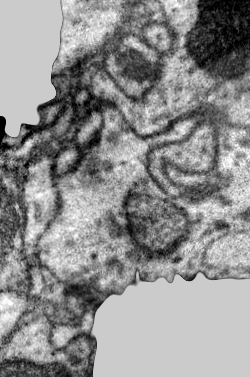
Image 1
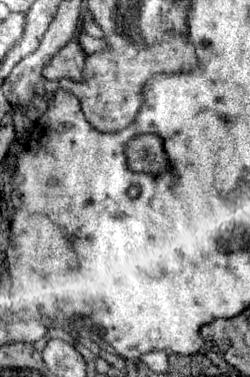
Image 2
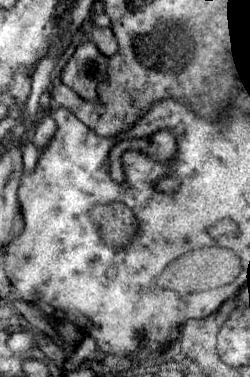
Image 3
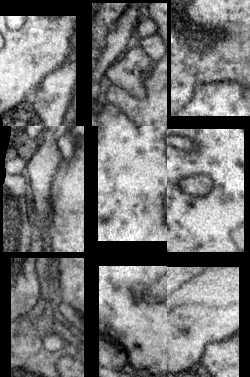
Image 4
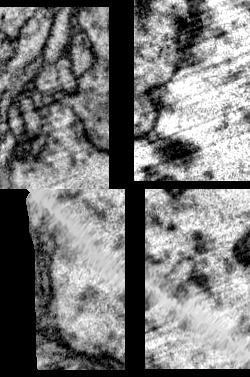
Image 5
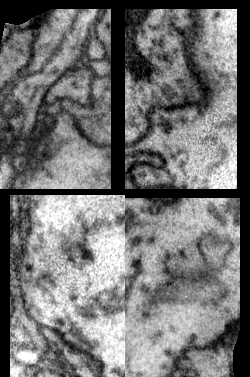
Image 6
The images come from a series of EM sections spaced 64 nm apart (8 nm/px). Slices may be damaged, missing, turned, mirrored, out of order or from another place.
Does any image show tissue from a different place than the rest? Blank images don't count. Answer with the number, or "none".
none

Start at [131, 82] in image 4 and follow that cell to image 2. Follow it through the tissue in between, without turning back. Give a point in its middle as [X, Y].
[68, 63]

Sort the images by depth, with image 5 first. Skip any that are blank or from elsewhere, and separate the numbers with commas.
5, 2, 6, 4, 3, 1

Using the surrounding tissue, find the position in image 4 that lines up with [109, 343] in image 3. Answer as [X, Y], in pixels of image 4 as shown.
[149, 352]

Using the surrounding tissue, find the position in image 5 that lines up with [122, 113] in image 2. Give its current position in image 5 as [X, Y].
[148, 114]

